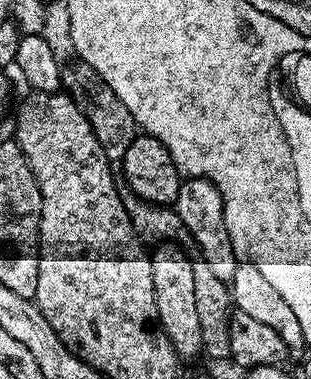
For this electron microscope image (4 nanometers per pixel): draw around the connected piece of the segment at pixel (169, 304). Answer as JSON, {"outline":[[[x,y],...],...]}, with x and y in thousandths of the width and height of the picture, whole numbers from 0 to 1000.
{"outline":[[[556,639],[502,646],[486,683],[486,744],[498,744],[498,807],[511,860],[537,881],[550,913],[585,953],[608,955],[653,929],[653,871],[640,860],[640,818],[627,799],[627,712],[617,683],[579,665]]]}

